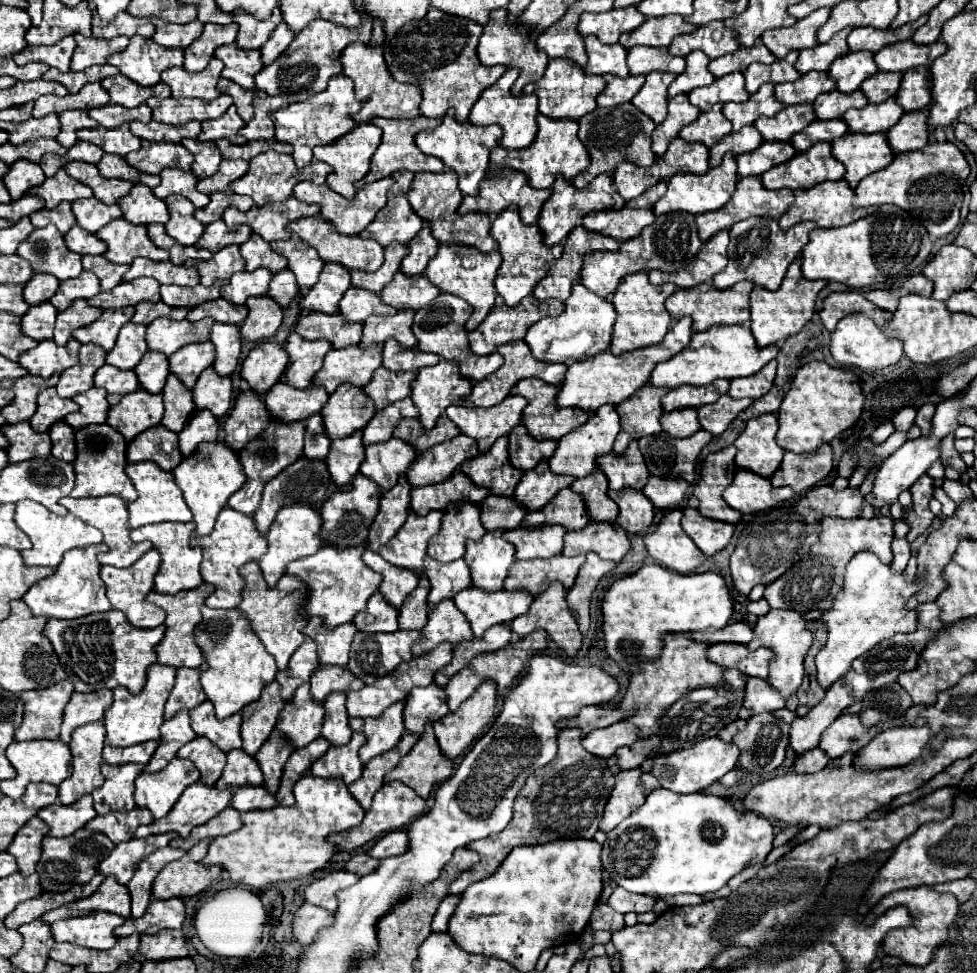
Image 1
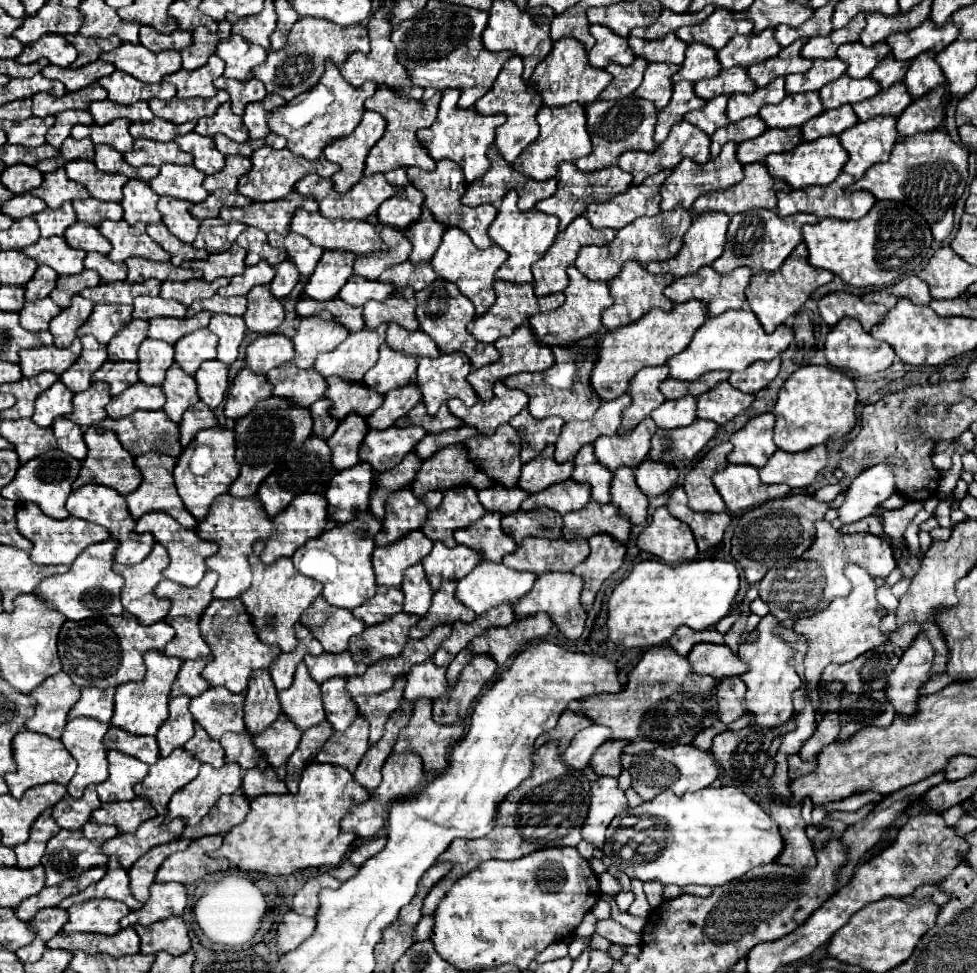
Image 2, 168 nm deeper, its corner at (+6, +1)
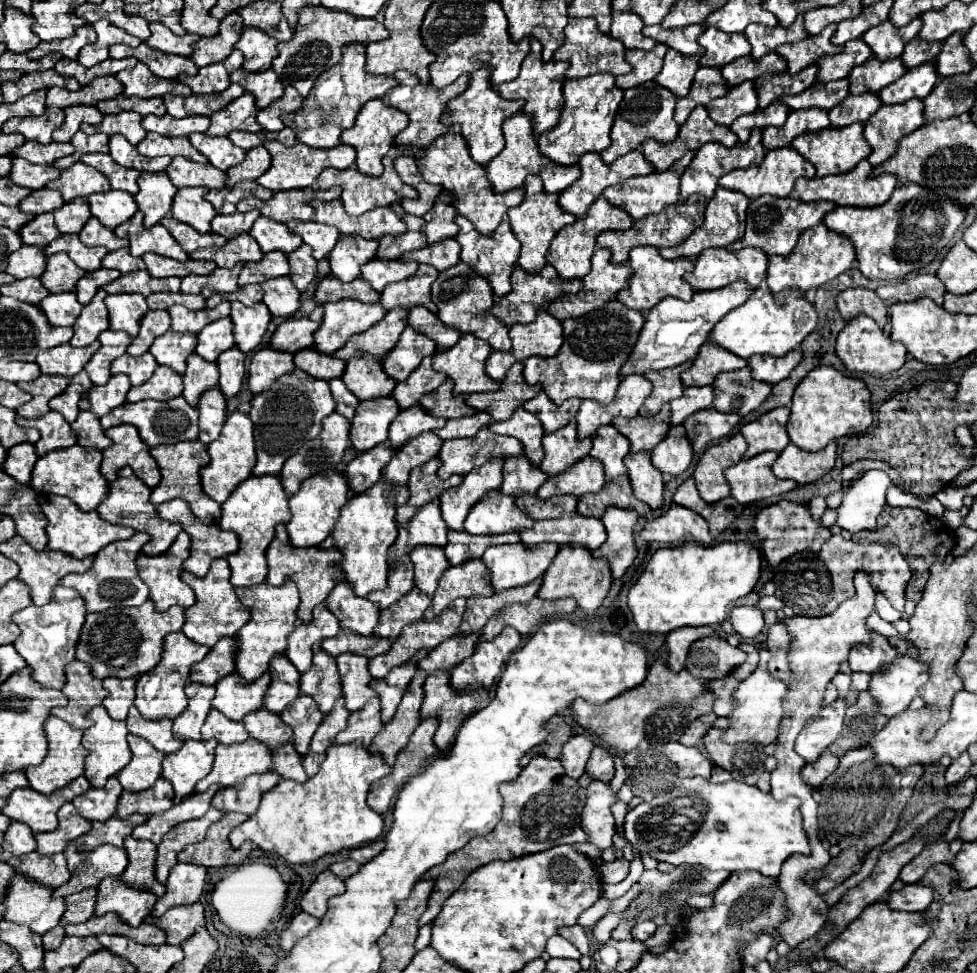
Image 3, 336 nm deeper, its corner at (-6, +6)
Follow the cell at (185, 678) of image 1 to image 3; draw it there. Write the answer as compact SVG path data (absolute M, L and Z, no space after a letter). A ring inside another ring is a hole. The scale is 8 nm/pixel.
M236 636L232 638L222 638L208 654L208 658L204 658L202 662L198 662L196 666L192 666L190 672L190 680L192 682L200 682L200 684L208 684L214 686L220 678L228 676L230 672L234 672L234 654L236 654Z

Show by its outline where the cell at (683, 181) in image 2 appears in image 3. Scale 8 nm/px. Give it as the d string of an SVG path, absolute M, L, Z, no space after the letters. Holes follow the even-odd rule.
M756 128L752 130L750 134L750 140L744 142L744 144L738 144L736 148L724 148L720 142L708 142L704 144L692 158L690 166L686 168L686 172L682 174L682 186L680 186L680 198L686 200L690 194L698 192L706 198L712 198L712 194L716 192L718 188L718 180L720 176L732 172L732 170L738 170L738 168L748 168L750 164L760 164L766 156L766 150L762 146L762 130Z

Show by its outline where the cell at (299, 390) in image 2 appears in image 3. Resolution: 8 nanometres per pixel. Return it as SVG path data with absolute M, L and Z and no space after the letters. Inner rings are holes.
M306 348L294 354L294 364L296 368L304 370L308 376L318 378L318 380L334 380L344 374L346 362L336 360L332 354L316 354L316 350Z

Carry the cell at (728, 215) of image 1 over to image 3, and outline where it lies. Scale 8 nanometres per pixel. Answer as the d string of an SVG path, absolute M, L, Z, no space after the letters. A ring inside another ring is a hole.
M786 146L786 148L780 148L780 150L768 150L762 164L750 166L746 170L734 170L730 174L724 174L720 178L720 186L728 188L728 190L738 190L738 192L746 194L748 198L758 198L762 194L772 194L772 196L786 198L786 196L790 196L790 192L794 188L794 182L800 176L814 178L816 168L810 162L804 162L804 158L800 158L800 154L796 154L796 150Z

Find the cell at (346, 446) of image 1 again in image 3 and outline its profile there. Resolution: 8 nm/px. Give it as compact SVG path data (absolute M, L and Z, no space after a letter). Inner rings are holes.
M374 398L368 402L360 402L356 408L356 416L352 418L350 440L358 452L370 450L388 440L388 426L400 412L396 400L390 398Z

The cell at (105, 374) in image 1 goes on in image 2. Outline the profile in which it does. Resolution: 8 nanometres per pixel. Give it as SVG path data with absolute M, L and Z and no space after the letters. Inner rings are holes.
M106 361L94 375L92 381L104 381L110 385L110 395L116 397L138 381L138 363L112 363Z

